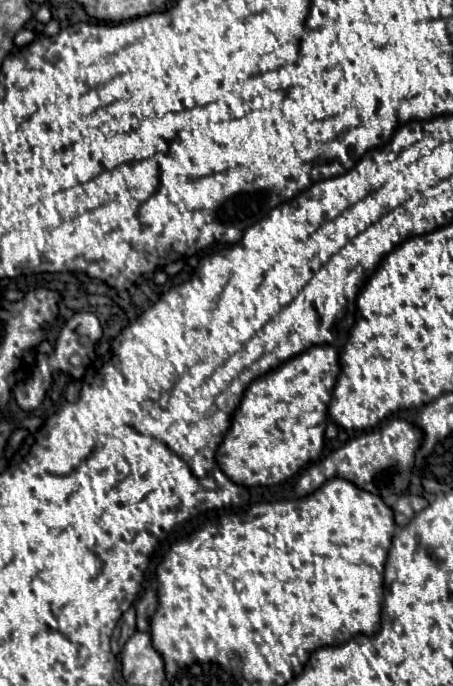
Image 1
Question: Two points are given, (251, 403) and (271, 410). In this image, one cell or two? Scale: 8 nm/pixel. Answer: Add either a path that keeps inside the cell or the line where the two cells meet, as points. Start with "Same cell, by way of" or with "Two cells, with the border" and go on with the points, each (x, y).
Same cell, by way of (258, 409), (270, 402)

